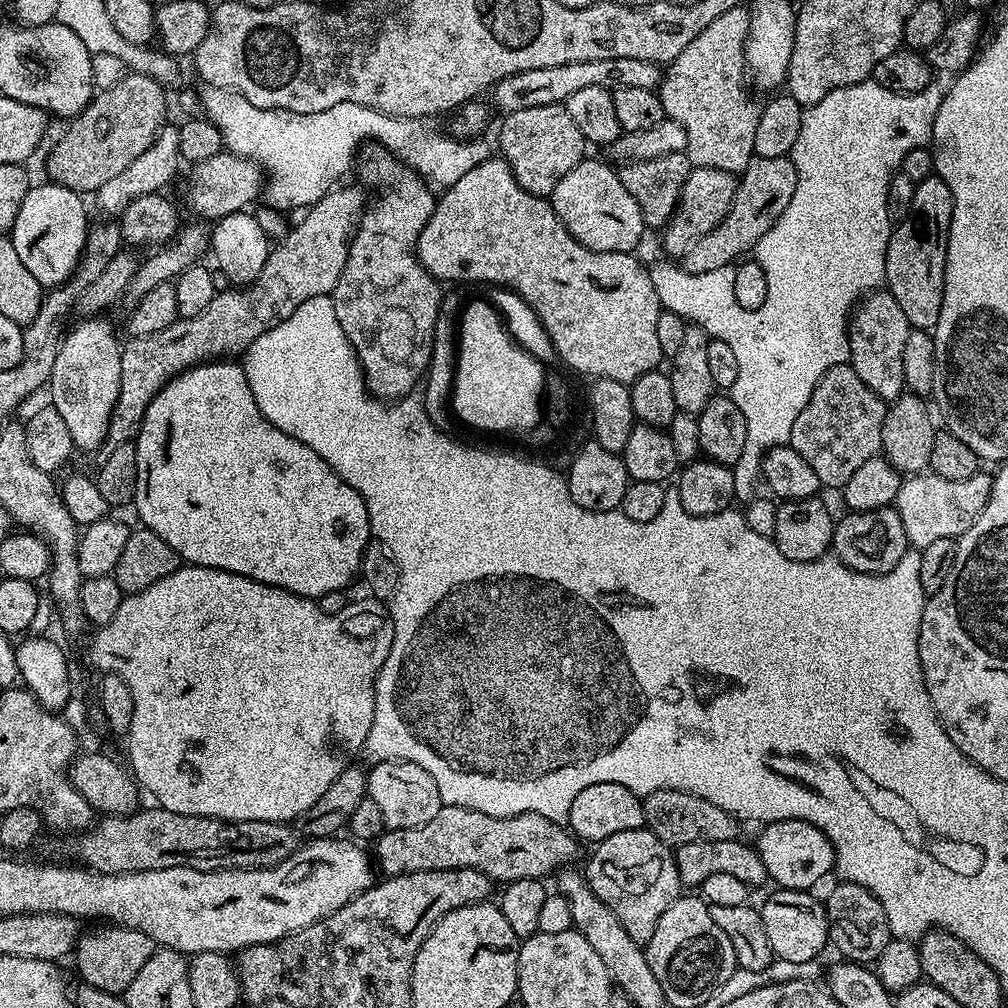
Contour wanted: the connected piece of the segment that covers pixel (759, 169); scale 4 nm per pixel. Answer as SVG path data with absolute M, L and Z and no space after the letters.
M753 155L752 161L739 173L734 202L714 230L710 234L702 234L690 250L682 258L682 267L690 274L706 274L706 270L727 269L735 265L741 258L747 257L756 247L756 243L782 218L782 210L790 206L790 198L794 198L794 186L798 186L798 170L794 170L794 162L788 156L782 158L762 158Z

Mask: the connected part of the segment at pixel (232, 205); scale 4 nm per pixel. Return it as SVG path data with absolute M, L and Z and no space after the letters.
M230 151L214 154L214 158L206 158L206 162L195 165L191 169L192 181L188 184L188 204L197 212L204 222L217 222L226 215L243 212L255 200L259 201L265 186L266 176L255 160L236 156Z

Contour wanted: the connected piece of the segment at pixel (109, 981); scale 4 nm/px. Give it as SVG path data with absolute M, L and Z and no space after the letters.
M102 926L97 932L88 932L75 941L74 957L80 980L98 990L122 994L134 982L138 970L156 953L158 945L146 934L123 926Z

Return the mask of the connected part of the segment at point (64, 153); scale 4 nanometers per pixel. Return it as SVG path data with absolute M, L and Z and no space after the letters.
M129 73L126 79L122 79L115 86L97 91L87 107L67 123L69 126L66 132L51 150L46 162L49 174L47 177L53 183L64 185L81 194L98 191L153 144L166 124L166 96L166 90L154 79L136 73Z

